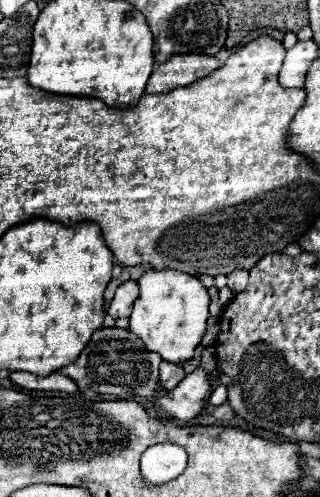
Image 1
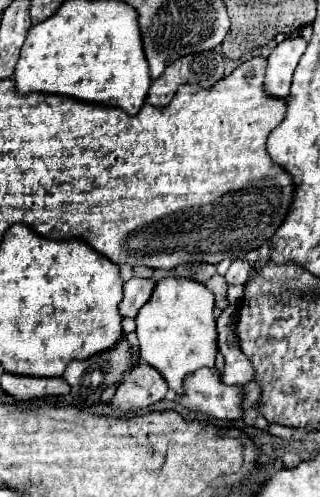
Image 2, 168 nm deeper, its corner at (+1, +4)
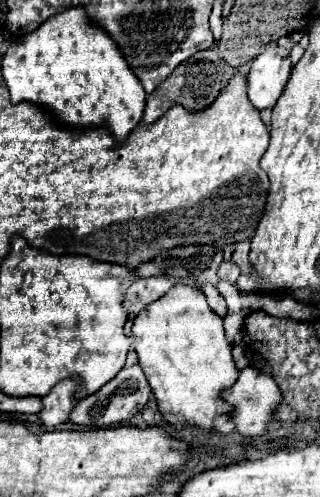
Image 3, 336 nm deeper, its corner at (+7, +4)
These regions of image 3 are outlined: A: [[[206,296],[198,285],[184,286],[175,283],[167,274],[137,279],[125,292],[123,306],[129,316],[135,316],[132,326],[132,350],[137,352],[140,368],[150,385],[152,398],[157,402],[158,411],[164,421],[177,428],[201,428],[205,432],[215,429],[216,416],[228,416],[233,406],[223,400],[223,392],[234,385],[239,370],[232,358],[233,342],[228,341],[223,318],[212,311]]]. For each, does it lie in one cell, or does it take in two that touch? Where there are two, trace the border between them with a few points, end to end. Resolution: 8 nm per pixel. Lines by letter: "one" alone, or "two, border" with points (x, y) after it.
A: two, border (174, 282), (163, 295), (148, 304), (135, 316)

